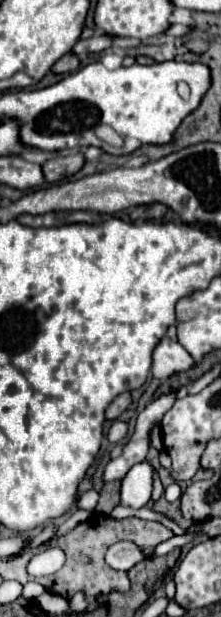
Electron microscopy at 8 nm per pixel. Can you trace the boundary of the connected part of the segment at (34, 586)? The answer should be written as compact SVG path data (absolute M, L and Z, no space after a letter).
M27 582L27 584L23 586L23 596L25 596L27 600L39 598L43 592L45 592L45 588L43 588L39 582Z

